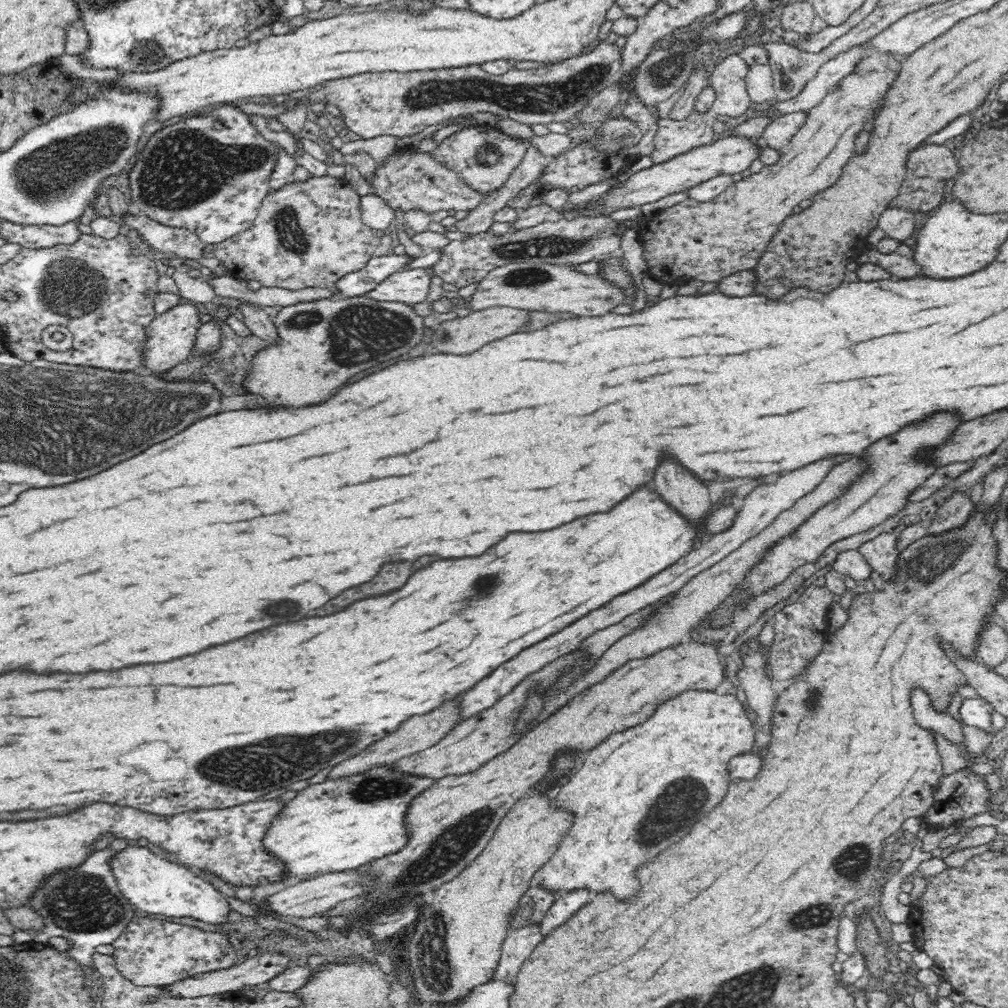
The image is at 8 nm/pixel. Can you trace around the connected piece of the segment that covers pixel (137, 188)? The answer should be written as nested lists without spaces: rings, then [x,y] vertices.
[[[224,104],[213,111],[150,132],[128,174],[131,202],[139,214],[166,226],[194,232],[206,245],[218,245],[250,228],[262,199],[272,190],[269,180],[276,155],[275,144],[255,131],[248,115],[234,104]]]

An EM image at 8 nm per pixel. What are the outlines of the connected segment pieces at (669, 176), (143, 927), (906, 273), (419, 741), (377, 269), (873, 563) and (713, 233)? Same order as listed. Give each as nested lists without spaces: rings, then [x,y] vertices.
[[[729,135],[711,143],[694,147],[688,152],[679,154],[674,158],[665,160],[664,162],[654,163],[648,168],[637,170],[625,174],[616,184],[608,188],[604,193],[584,201],[579,205],[572,205],[569,202],[558,209],[560,212],[565,212],[569,216],[609,216],[616,210],[624,210],[624,208],[636,208],[636,206],[644,206],[650,204],[670,194],[676,192],[688,191],[694,186],[701,185],[706,180],[710,180],[715,176],[722,174],[736,174],[742,170],[746,170],[749,164],[757,158],[756,145],[760,143],[759,140],[746,139],[745,137],[736,137]]]
[[[134,918],[112,942],[112,958],[120,976],[134,986],[165,987],[179,980],[234,964],[236,952],[231,949],[230,933],[203,930],[196,926],[156,918]]]
[[[902,242],[894,252],[881,253],[875,248],[870,248],[862,252],[854,261],[858,266],[866,264],[880,266],[902,280],[914,278],[920,274],[920,268],[914,264],[912,250]]]
[[[452,700],[452,702],[448,702],[446,706],[442,706],[440,710],[434,710],[434,712],[430,712],[430,714],[426,714],[426,716],[414,716],[414,718],[406,720],[406,722],[402,724],[402,728],[396,730],[392,736],[386,736],[386,738],[378,740],[376,744],[372,744],[372,746],[370,746],[368,750],[364,750],[362,754],[352,756],[352,758],[348,758],[348,760],[334,765],[326,781],[348,779],[369,772],[371,769],[386,768],[406,756],[411,756],[412,754],[435,746],[439,740],[442,740],[442,738],[458,724],[457,718],[459,714],[456,714],[456,712],[459,712],[459,710],[456,708],[456,702]]]
[[[394,254],[371,258],[368,264],[358,272],[348,272],[346,276],[338,278],[334,284],[330,285],[334,289],[331,298],[338,300],[365,296],[378,283],[386,280],[390,274],[400,272],[413,259],[409,256]]]
[[[883,533],[864,542],[859,548],[873,571],[877,572],[884,582],[894,580],[898,572],[898,556],[901,551],[896,544],[898,536],[893,533]]]
[[[892,68],[886,72],[868,72],[864,76],[848,74],[840,82],[841,86],[827,94],[818,106],[807,112],[804,124],[790,139],[787,151],[770,165],[764,165],[759,172],[730,183],[730,186],[718,196],[707,201],[686,199],[674,206],[662,209],[642,220],[637,226],[638,242],[648,267],[647,275],[662,284],[678,284],[678,280],[700,280],[700,282],[718,282],[724,276],[730,276],[740,270],[751,270],[757,266],[758,258],[765,251],[772,235],[792,213],[801,200],[812,198],[816,192],[826,190],[834,184],[847,160],[855,153],[854,139],[862,124],[872,118],[879,107],[888,84],[894,80]]]

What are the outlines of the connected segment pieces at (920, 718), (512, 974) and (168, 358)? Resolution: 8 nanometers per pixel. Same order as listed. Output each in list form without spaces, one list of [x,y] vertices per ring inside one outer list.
[[[920,686],[910,688],[910,704],[912,704],[914,720],[920,728],[930,730],[934,735],[942,736],[948,743],[956,745],[956,747],[965,746],[962,723],[952,717],[950,712],[936,710],[924,688],[920,688]]]
[[[540,922],[512,928],[501,944],[501,958],[494,979],[514,980],[523,962],[543,938]]]
[[[195,304],[191,305],[175,305],[164,312],[164,314],[156,315],[150,323],[146,331],[146,342],[141,352],[141,364],[148,370],[153,372],[152,375],[165,375],[178,366],[185,363],[190,357],[190,352],[195,346],[195,336],[200,329],[200,319],[198,319],[198,311]]]

